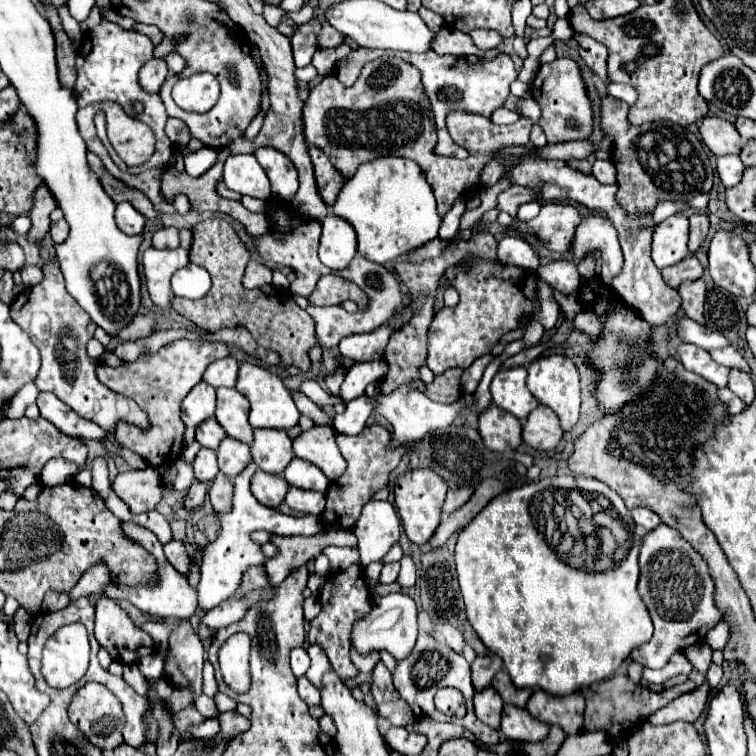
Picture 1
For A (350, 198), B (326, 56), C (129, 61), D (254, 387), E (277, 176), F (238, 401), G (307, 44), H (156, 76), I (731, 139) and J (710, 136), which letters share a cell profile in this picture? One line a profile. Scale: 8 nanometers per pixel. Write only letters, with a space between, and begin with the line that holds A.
A
B
C
D
E
F
G
H
I J

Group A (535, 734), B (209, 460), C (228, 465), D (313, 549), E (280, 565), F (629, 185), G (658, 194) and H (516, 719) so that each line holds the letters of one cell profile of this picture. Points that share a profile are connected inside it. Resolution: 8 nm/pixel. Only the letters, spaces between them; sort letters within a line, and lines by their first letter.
A H
B
C
D E
F G

